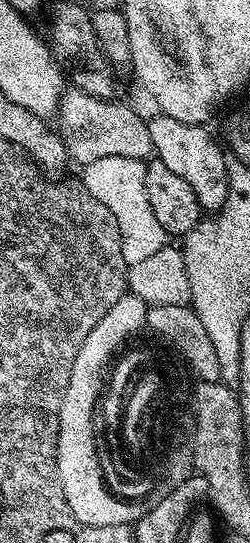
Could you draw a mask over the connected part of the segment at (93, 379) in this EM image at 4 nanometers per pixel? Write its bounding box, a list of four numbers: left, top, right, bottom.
[59,294,147,527]

